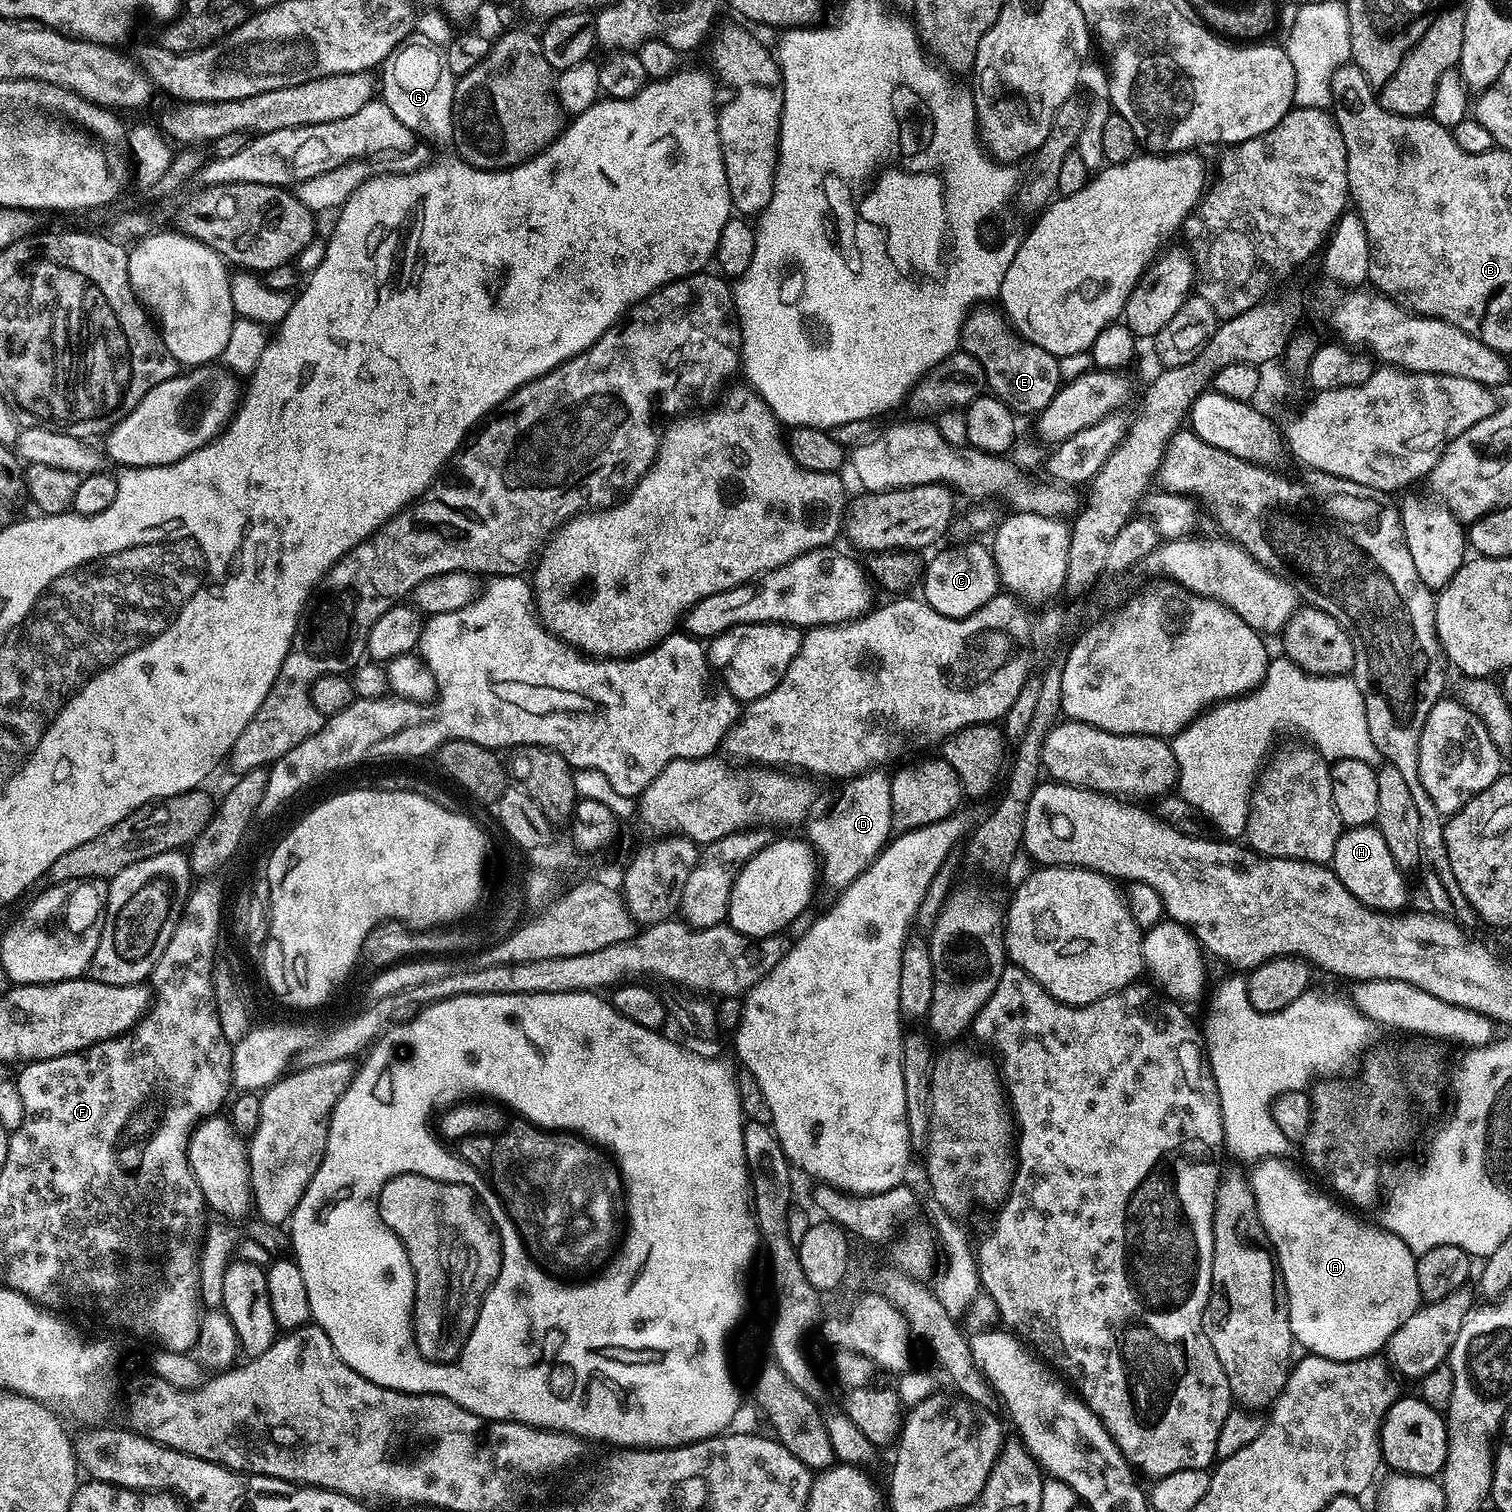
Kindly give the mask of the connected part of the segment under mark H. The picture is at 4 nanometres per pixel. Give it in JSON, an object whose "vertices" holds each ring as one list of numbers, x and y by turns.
{"vertices":[[1375,826,1345,827,1338,838,1338,846,1334,846,1330,867,1338,882,1342,882,1342,886,1346,886,1346,890,1350,890,1350,894,1354,894,1354,898,1368,908,1399,913,1407,905,1404,904,1408,900,1405,873,1394,862,1394,854,1390,854,1386,838,1382,838,1379,828]]}

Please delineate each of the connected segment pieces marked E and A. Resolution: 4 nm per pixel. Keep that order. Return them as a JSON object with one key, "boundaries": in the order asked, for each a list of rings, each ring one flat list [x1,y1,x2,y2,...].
{"boundaries":[[[992,306,973,307,965,316,960,330,960,348,981,363,985,372,984,382,991,395,1007,404,1013,413,1039,414,1050,401,1056,399,1056,391,1061,386,1059,361,1042,350,1042,346,1034,346,1034,342,1021,336,1008,323,1008,317,999,307,988,307]],[[1265,1158,1253,1167,1256,1169,1250,1179,1250,1191,1264,1235,1276,1257,1282,1291,1288,1297,1293,1341,1299,1347,1301,1344,1305,1353,1327,1360,1361,1360,1377,1355,1394,1330,1398,1330,1422,1303,1418,1290,1417,1253,1412,1252,1398,1234,1351,1216,1356,1214,1337,1203,1327,1191,1319,1192,1307,1175,1304,1177,1298,1169,1276,1159]]]}

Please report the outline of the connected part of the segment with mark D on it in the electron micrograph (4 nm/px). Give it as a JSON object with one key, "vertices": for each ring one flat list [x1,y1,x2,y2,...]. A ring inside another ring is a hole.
{"vertices":[[884,770,849,779,832,810,807,825,807,839,822,863,822,880,835,890,853,884,869,868,893,835,891,830,891,779]]}

